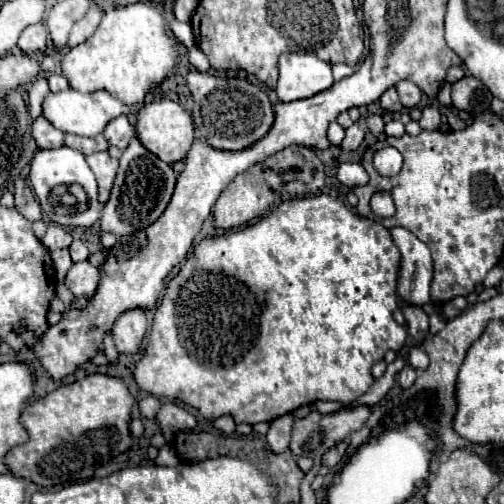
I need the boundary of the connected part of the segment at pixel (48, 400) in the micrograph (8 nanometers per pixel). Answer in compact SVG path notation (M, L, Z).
M90 374L72 384L58 386L42 400L24 408L22 424L30 440L6 454L6 466L14 476L28 478L42 488L88 480L98 466L132 446L130 414L134 402L126 382L108 374Z

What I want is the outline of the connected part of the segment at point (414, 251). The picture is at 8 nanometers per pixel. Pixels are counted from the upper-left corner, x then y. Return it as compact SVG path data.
M392 228L390 234L402 254L400 278L398 278L400 300L410 306L430 304L432 256L428 246L406 228Z

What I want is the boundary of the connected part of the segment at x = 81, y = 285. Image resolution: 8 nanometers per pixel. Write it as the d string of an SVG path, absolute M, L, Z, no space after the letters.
M88 260L72 264L72 268L68 270L68 276L64 280L66 288L76 298L80 298L80 296L92 298L96 294L98 282L100 282L100 268L98 266L92 266Z

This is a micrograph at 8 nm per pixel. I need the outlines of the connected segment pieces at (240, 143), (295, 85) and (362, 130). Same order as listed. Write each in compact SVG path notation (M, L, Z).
M190 70L186 86L194 98L192 118L202 136L218 150L242 150L260 140L274 122L274 110L268 94L242 78L218 78L208 72Z
M310 52L280 56L278 68L280 78L276 94L282 102L310 98L334 84L332 66Z
M362 110L362 116L356 124L352 124L348 130L346 130L346 138L342 142L342 150L358 150L358 146L362 144L364 136L366 136L366 118L368 114Z

